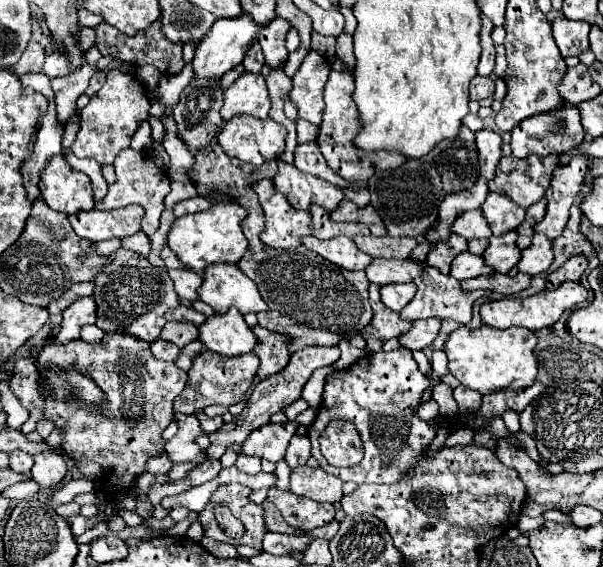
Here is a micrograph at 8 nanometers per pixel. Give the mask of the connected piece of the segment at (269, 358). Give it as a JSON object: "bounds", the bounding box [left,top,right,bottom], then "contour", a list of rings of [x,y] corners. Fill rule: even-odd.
{"bounds":[251,324,289,380],"contour":[[[259,324],[251,328],[253,334],[257,334],[257,350],[253,350],[261,364],[257,370],[257,378],[265,380],[275,372],[281,372],[287,362],[289,362],[289,350],[287,350],[287,338],[283,338],[281,334],[269,332],[265,328],[261,328]]]}

